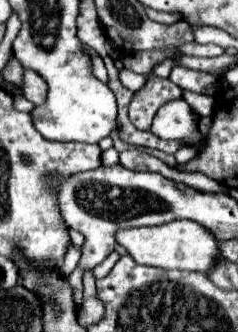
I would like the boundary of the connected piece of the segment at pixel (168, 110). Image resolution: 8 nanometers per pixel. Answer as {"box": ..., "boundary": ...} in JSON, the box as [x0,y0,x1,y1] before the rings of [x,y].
{"box":[151,100,201,144],"boundary":[[[173,100],[159,108],[153,118],[151,132],[165,140],[189,140],[191,144],[197,144],[201,140],[201,132],[193,122],[197,120],[191,108],[183,100]]]}

